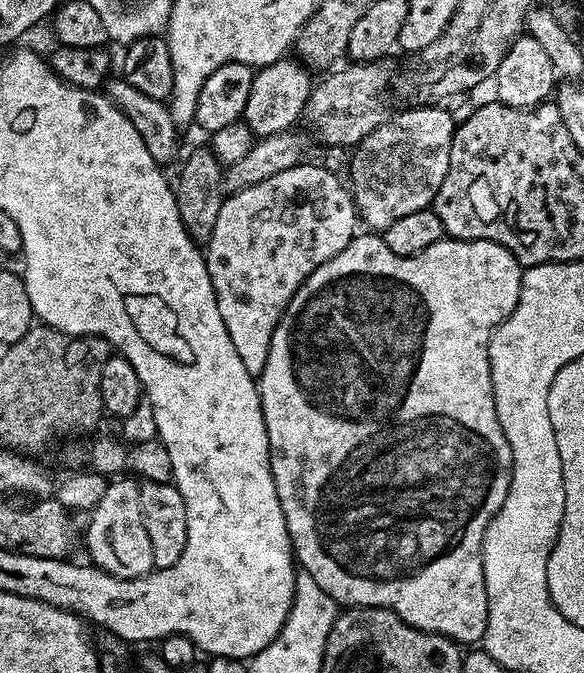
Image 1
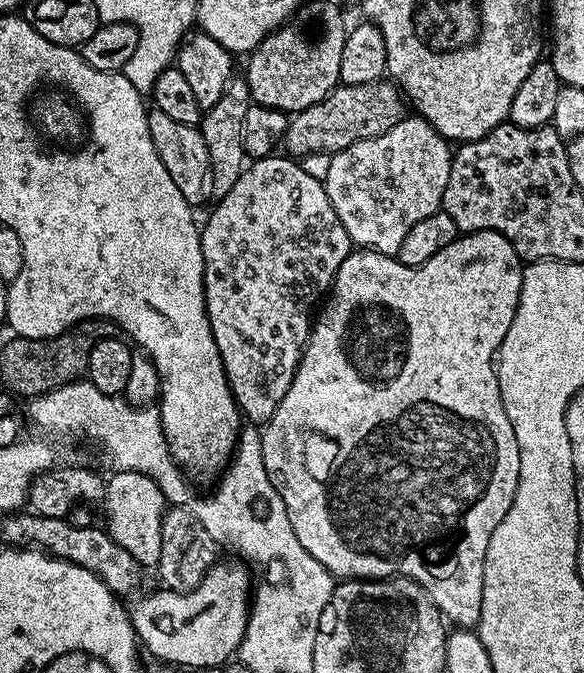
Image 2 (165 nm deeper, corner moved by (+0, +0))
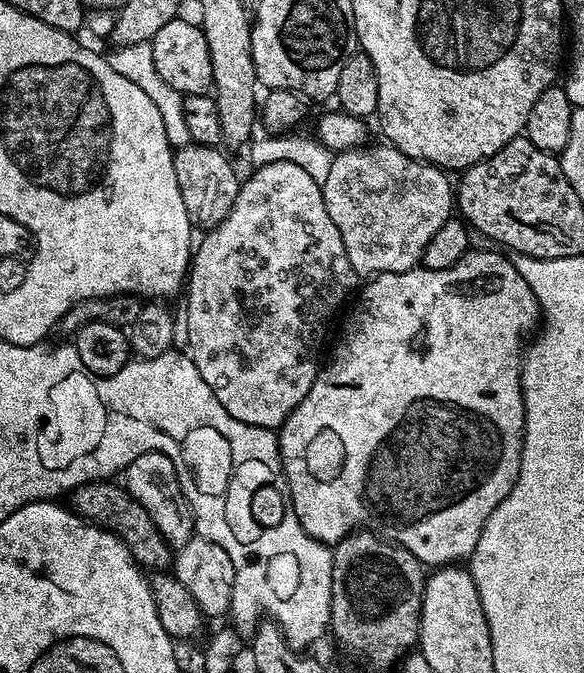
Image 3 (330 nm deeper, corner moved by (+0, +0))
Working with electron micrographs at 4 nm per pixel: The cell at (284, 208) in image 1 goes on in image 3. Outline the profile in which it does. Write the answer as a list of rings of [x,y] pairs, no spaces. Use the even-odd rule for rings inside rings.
[[[270,162],[268,165],[257,167],[253,176],[241,183],[238,194],[234,198],[234,206],[230,214],[215,228],[203,233],[204,241],[195,245],[190,267],[186,277],[186,293],[188,301],[184,304],[184,324],[188,327],[187,351],[192,357],[194,366],[198,366],[198,374],[206,381],[206,386],[214,390],[214,397],[218,398],[226,413],[233,415],[239,422],[249,423],[250,426],[279,429],[285,418],[293,412],[310,394],[310,386],[314,386],[316,376],[322,367],[320,347],[324,344],[324,335],[328,332],[328,323],[332,315],[340,308],[340,303],[351,297],[352,283],[358,280],[356,271],[350,266],[350,258],[346,258],[346,246],[342,246],[342,234],[338,234],[338,226],[330,218],[324,202],[324,190],[321,184],[314,182],[300,166],[292,162]]]

